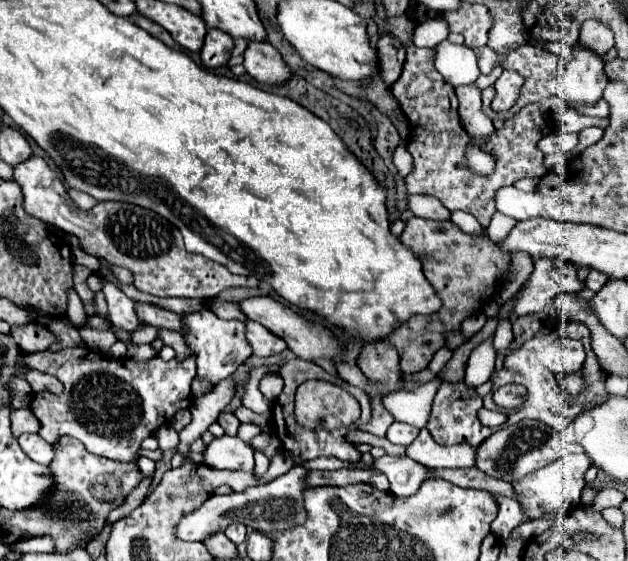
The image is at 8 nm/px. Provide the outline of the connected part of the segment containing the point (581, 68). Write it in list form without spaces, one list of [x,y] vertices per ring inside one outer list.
[[[574,46],[574,56],[562,74],[562,94],[572,108],[594,106],[608,84],[602,58]]]

